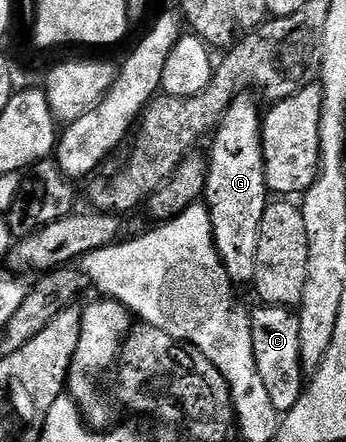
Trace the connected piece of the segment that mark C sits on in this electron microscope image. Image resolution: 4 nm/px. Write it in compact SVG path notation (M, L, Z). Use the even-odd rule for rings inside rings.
M266 304L258 307L260 310L252 309L251 331L253 332L253 356L257 360L257 372L261 380L265 383L265 389L269 392L269 397L273 399L273 408L277 408L280 415L286 416L297 404L305 389L305 371L301 358L301 339L298 313L294 309L285 306L269 306Z

